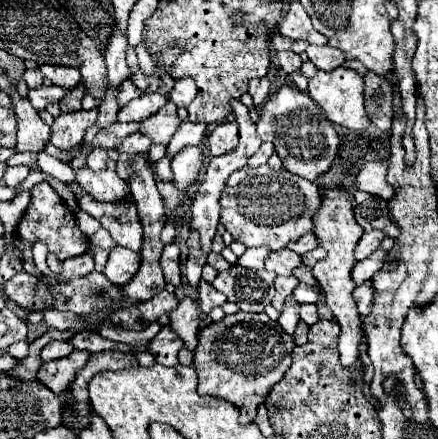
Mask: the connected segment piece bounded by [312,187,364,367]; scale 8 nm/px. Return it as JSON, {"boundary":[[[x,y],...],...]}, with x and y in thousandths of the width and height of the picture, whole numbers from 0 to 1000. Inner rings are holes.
{"boundary":[[[731,426],[731,449],[735,449],[735,462],[731,462],[731,476],[726,485],[717,490],[717,535],[726,544],[726,563],[744,567],[744,585],[735,595],[726,595],[717,608],[712,608],[712,622],[731,649],[731,658],[740,663],[744,672],[744,695],[749,704],[763,713],[763,722],[772,727],[781,754],[776,754],[776,768],[772,768],[772,795],[776,795],[776,827],[785,836],[799,836],[804,827],[817,822],[817,786],[822,786],[822,722],[817,722],[817,704],[808,695],[808,681],[804,681],[804,663],[808,663],[808,640],[799,631],[799,617],[804,608],[813,604],[813,590],[808,590],[808,563],[822,544],[822,535],[831,531],[813,499],[808,499],[808,476],[804,476],[804,458],[799,458],[799,444],[790,431],[781,426]]]}

